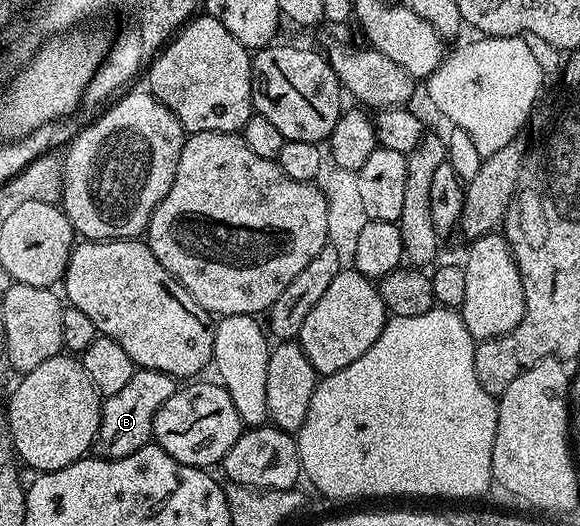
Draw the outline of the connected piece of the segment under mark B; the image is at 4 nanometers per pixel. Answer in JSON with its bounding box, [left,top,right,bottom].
[95,368,178,460]

